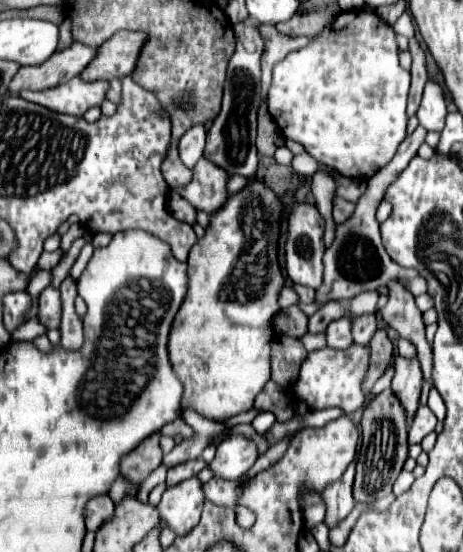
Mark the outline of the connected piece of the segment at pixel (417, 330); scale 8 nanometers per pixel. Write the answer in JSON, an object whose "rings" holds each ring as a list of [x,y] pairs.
{"rings":[[[393,280],[387,284],[387,302],[379,310],[383,320],[399,332],[399,336],[411,340],[417,348],[417,358],[421,362],[421,370],[429,386],[433,388],[431,372],[433,372],[433,348],[425,340],[425,324],[421,320],[421,312],[415,306],[413,294],[399,282]]]}

